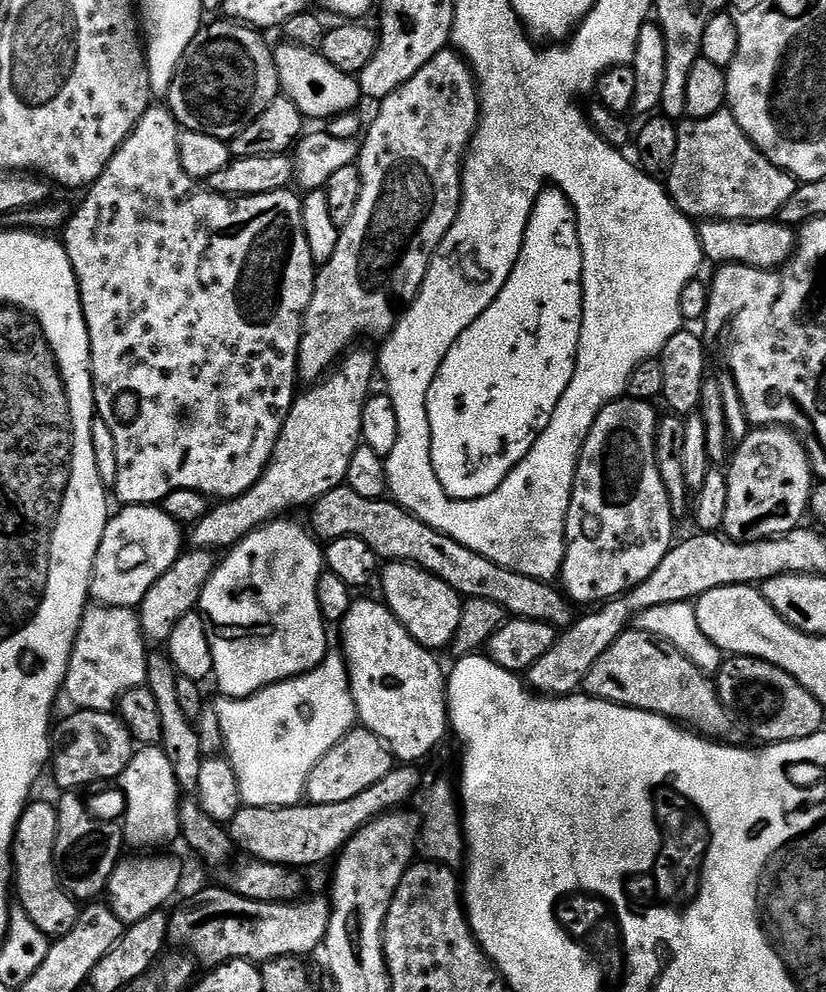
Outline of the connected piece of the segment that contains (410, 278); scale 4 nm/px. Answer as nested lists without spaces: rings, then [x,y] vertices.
[[[445,50],[439,52],[434,54],[434,58],[430,58],[430,62],[426,62],[426,66],[422,66],[422,70],[418,70],[418,74],[414,74],[414,78],[410,78],[410,82],[398,86],[398,90],[394,90],[394,94],[390,94],[385,100],[379,101],[377,108],[380,109],[377,110],[376,117],[370,120],[367,125],[366,135],[360,144],[358,167],[362,174],[363,184],[362,194],[358,198],[358,206],[354,210],[354,214],[350,214],[348,221],[341,227],[338,246],[334,246],[334,254],[317,271],[316,289],[310,298],[310,306],[304,311],[302,317],[304,332],[300,335],[300,350],[296,369],[299,379],[308,386],[323,380],[333,368],[337,367],[338,361],[357,343],[355,340],[359,336],[387,337],[388,333],[396,327],[396,322],[400,319],[406,306],[411,304],[416,299],[416,295],[419,294],[420,287],[424,284],[426,274],[430,270],[430,262],[434,258],[442,238],[446,238],[450,226],[454,226],[456,215],[460,209],[466,149],[472,142],[472,136],[476,132],[477,124],[480,123],[480,94],[476,73],[472,71],[471,64],[464,59],[459,51]]]

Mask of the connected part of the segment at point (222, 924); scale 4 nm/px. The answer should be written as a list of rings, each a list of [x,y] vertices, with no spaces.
[[[224,886],[204,888],[189,904],[171,913],[168,939],[173,945],[188,944],[187,951],[207,966],[228,960],[263,962],[276,956],[304,956],[323,945],[332,913],[327,895],[310,896],[295,902],[262,902],[240,896]]]

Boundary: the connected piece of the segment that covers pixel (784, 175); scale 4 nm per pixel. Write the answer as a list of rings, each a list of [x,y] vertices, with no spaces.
[[[725,110],[714,114],[713,116],[707,116],[701,120],[695,121],[691,125],[693,128],[686,132],[686,135],[681,139],[680,149],[676,155],[676,164],[670,169],[670,177],[672,176],[672,184],[670,183],[670,191],[672,199],[676,201],[678,207],[683,212],[688,213],[693,218],[715,218],[718,220],[771,220],[782,210],[782,206],[786,206],[786,202],[790,202],[790,196],[794,194],[794,190],[798,187],[798,181],[792,173],[787,172],[785,168],[779,168],[779,166],[768,157],[767,153],[752,141],[751,136],[745,132],[744,128],[740,124],[740,121],[736,119],[735,115],[731,111]]]

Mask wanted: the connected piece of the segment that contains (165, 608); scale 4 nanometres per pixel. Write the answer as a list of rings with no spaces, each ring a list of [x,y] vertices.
[[[193,547],[192,552],[181,551],[180,557],[146,590],[146,598],[138,605],[141,630],[149,641],[160,640],[167,642],[170,634],[174,634],[174,626],[180,621],[187,612],[193,611],[199,605],[200,595],[210,582],[218,563],[218,556],[215,551],[207,548]]]

